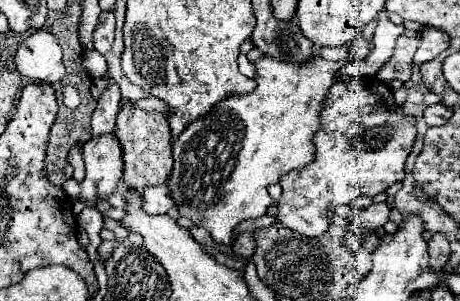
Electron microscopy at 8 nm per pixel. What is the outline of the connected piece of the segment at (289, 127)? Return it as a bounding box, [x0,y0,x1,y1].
[167,54,341,246]

